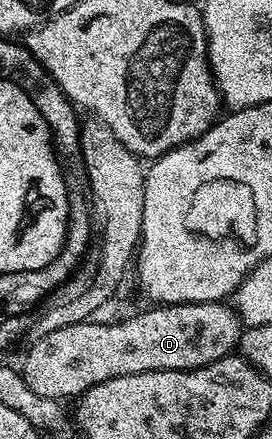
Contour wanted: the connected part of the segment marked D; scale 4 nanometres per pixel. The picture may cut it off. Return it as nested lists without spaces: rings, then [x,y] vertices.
[[[209,300],[208,302],[196,302],[195,304],[160,304],[157,306],[150,306],[147,312],[138,312],[135,316],[130,316],[127,320],[122,320],[119,324],[94,324],[98,322],[83,322],[80,324],[73,324],[72,326],[64,326],[52,330],[48,334],[38,336],[35,339],[35,344],[31,346],[26,352],[26,357],[22,360],[20,365],[20,373],[24,382],[28,384],[28,389],[35,391],[41,398],[50,398],[61,402],[68,401],[71,398],[77,398],[86,392],[92,386],[108,382],[117,376],[127,376],[128,374],[140,374],[141,372],[163,372],[164,370],[176,370],[177,372],[187,372],[193,368],[203,368],[212,362],[216,362],[220,358],[231,355],[239,347],[244,331],[244,325],[238,318],[238,313],[234,311],[229,303],[219,302],[217,300]]]

